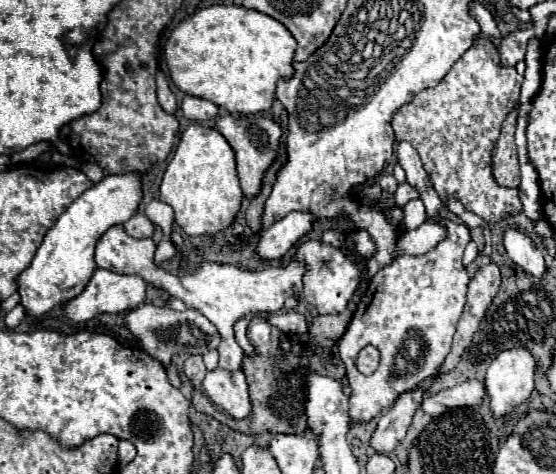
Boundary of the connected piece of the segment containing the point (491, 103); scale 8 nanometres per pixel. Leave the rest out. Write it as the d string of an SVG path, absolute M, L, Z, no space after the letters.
M478 36L476 42L460 56L460 60L450 68L450 72L440 80L438 86L426 88L414 96L412 102L398 108L398 112L392 118L392 128L396 134L396 140L410 142L422 158L422 164L434 184L434 190L442 200L448 196L458 198L466 210L480 216L484 222L500 222L502 218L508 218L510 214L516 214L522 210L522 202L518 198L516 188L500 188L492 178L490 168L490 154L500 134L500 124L504 118L516 108L520 86L524 77L516 71L516 68L504 68L498 58L498 50L492 44L488 36Z

